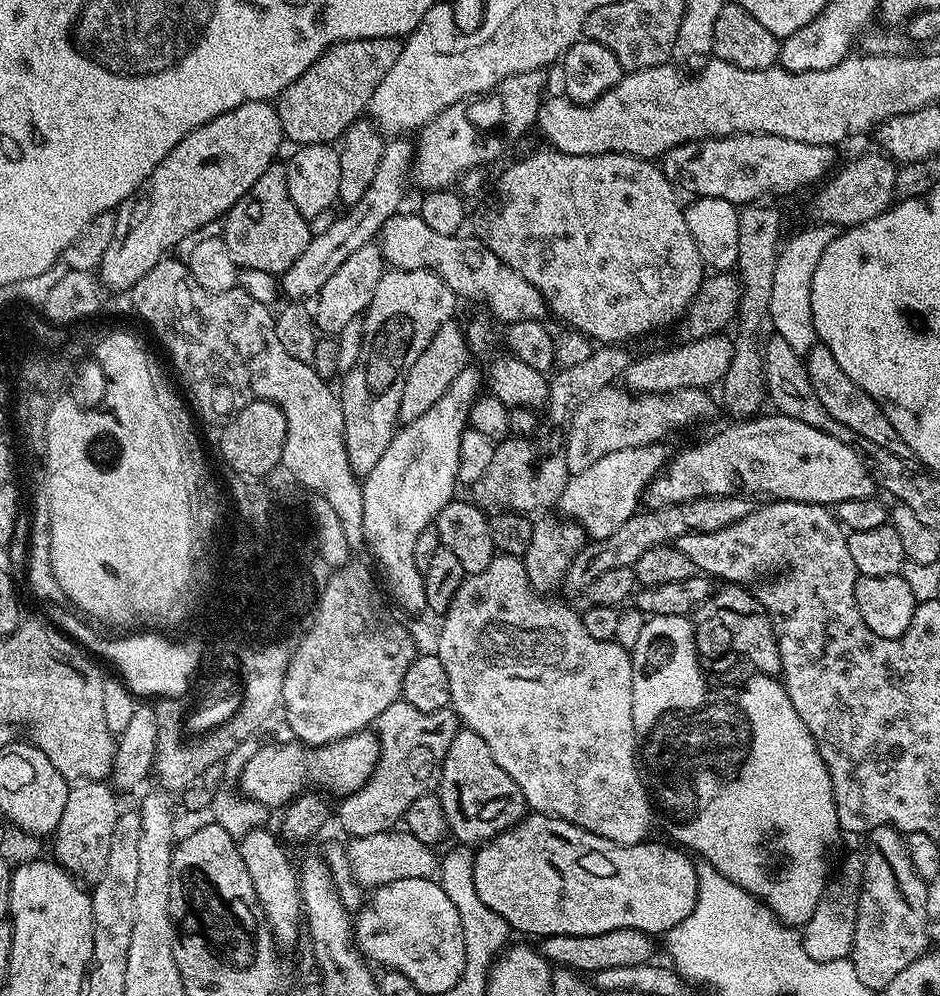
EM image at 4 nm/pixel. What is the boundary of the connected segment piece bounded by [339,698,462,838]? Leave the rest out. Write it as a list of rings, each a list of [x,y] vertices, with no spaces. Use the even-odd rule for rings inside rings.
[[[404,699],[394,701],[374,725],[380,741],[380,760],[370,778],[356,792],[343,797],[340,804],[340,824],[349,837],[369,836],[395,829],[410,810],[410,802],[433,795],[440,787],[442,766],[450,742],[462,725],[451,707],[433,712],[414,710]]]

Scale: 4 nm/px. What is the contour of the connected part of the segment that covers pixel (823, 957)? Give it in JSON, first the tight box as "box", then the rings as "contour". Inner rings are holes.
{"box":[800,859,863,962],"contour":[[[848,859],[829,882],[818,900],[810,921],[802,926],[800,944],[808,957],[814,962],[832,962],[847,959],[852,952],[854,926],[857,918],[857,902],[863,880],[863,861]]]}

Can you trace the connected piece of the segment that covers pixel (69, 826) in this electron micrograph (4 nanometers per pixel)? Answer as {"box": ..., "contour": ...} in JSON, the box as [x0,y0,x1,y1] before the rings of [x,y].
{"box":[52,780,121,882],"contour":[[[81,780],[68,789],[66,806],[62,810],[62,822],[58,822],[52,848],[56,851],[55,863],[71,872],[77,881],[95,882],[106,870],[106,858],[110,854],[110,837],[118,822],[121,809],[116,808],[116,796],[111,783],[102,780]]]}

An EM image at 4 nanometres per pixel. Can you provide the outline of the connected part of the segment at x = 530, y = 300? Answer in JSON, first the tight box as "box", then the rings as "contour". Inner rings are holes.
{"box":[378,214,546,326],"contour":[[[419,214],[392,216],[386,226],[382,226],[378,243],[384,255],[385,265],[395,270],[430,270],[450,286],[457,297],[468,300],[481,300],[504,326],[523,320],[543,321],[546,316],[546,305],[542,294],[518,274],[518,270],[510,270],[498,254],[494,254],[476,235],[438,234],[430,230]]]}

